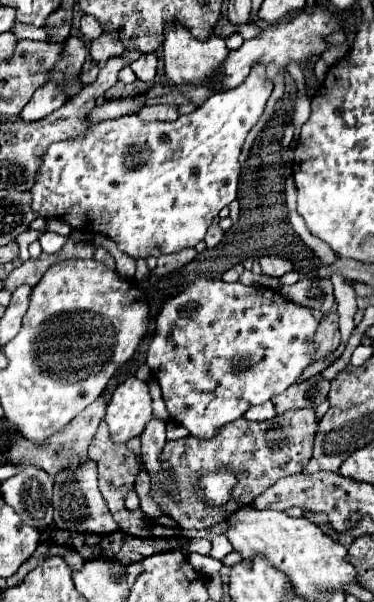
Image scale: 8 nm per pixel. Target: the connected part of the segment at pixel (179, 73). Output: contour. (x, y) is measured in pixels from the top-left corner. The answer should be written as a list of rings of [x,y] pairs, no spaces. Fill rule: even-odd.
[[[168,25],[164,29],[164,67],[166,67],[166,77],[168,81],[180,89],[186,97],[190,97],[194,103],[202,105],[214,91],[206,87],[208,75],[228,57],[228,47],[222,37],[216,33],[210,35],[210,39],[196,39],[184,25]]]

